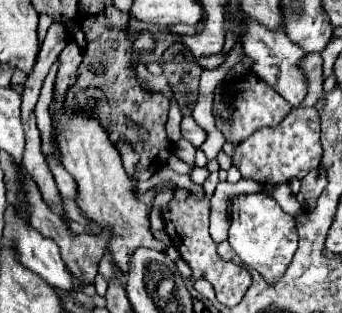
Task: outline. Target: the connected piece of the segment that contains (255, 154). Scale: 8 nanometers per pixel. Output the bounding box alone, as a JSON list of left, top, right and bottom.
[233,107,323,187]

